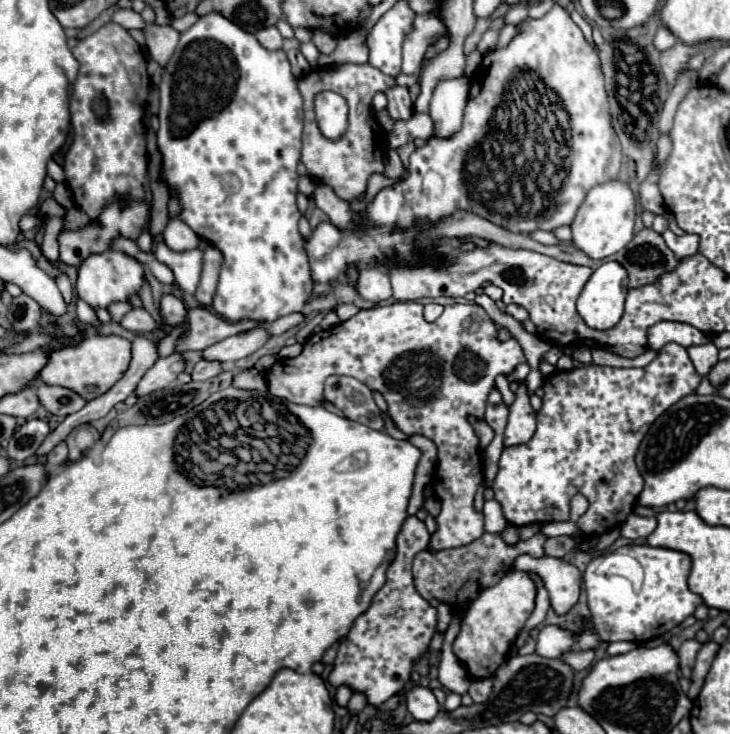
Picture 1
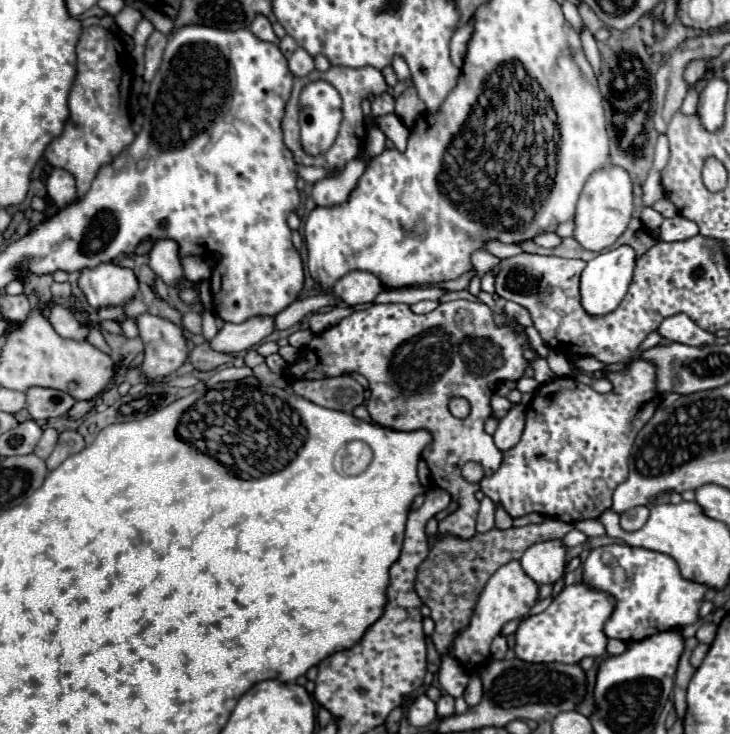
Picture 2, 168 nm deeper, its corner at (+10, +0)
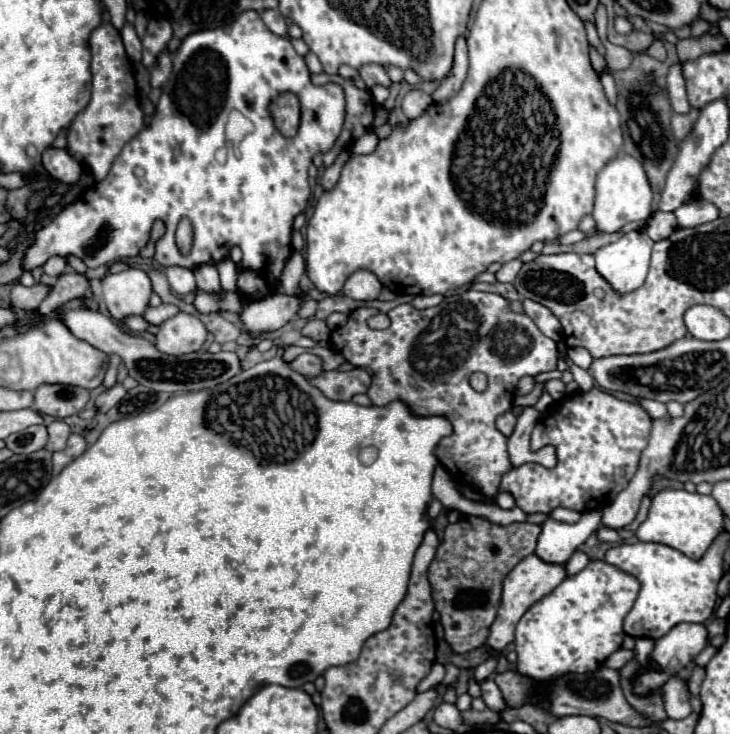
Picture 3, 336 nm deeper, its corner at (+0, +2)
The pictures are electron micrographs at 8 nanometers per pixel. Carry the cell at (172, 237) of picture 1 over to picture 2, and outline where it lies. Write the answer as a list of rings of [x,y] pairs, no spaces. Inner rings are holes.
[[[156,240],[150,250],[150,268],[166,282],[176,284],[182,280],[182,266],[180,266],[180,252],[174,240]]]

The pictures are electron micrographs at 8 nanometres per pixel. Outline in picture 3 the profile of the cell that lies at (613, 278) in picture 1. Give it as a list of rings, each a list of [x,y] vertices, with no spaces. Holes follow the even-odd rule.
[[[644,228],[626,232],[620,240],[602,246],[594,254],[596,270],[612,284],[616,292],[632,292],[646,280],[652,246],[654,242]]]

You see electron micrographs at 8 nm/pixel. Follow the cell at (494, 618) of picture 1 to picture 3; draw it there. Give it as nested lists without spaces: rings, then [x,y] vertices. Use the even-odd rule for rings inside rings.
[[[536,554],[526,556],[524,560],[520,560],[516,564],[516,568],[504,578],[504,592],[502,592],[502,606],[498,612],[496,622],[492,624],[490,636],[486,640],[488,646],[492,646],[494,650],[504,650],[512,640],[514,640],[514,626],[516,622],[522,618],[522,614],[534,604],[538,602],[542,596],[550,594],[562,580],[566,578],[566,568],[564,564],[550,564],[550,562],[542,562]]]

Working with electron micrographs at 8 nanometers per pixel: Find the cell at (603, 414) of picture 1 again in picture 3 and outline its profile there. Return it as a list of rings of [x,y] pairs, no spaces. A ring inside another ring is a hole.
[[[600,388],[570,394],[560,400],[560,410],[556,408],[558,402],[532,432],[532,450],[536,452],[546,444],[554,446],[558,460],[556,466],[544,468],[540,464],[522,464],[512,468],[512,472],[502,476],[500,490],[510,492],[516,506],[526,514],[550,514],[560,506],[578,512],[602,510],[628,486],[630,478],[638,470],[640,452],[648,444],[652,418],[642,408],[618,398],[610,398],[610,394],[602,392]]]

